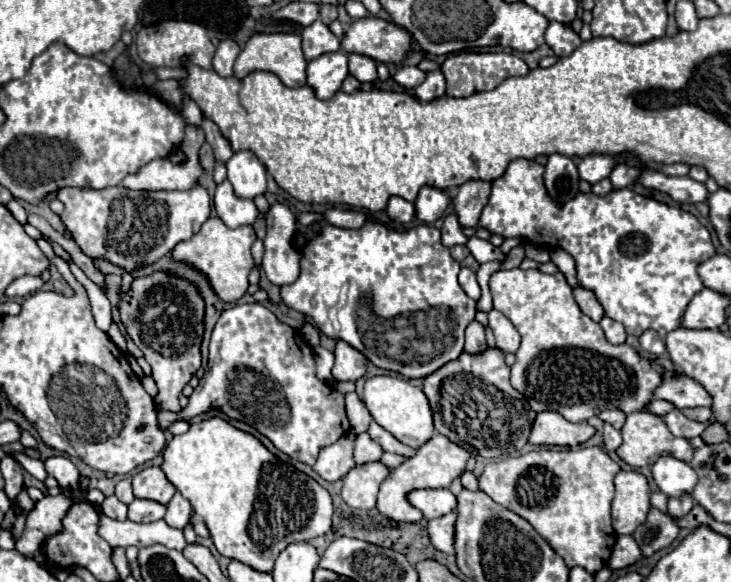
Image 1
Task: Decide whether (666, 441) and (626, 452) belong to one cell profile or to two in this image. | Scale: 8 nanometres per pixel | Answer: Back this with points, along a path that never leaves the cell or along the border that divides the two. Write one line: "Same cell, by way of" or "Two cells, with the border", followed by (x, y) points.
Same cell, by way of (646, 452)

